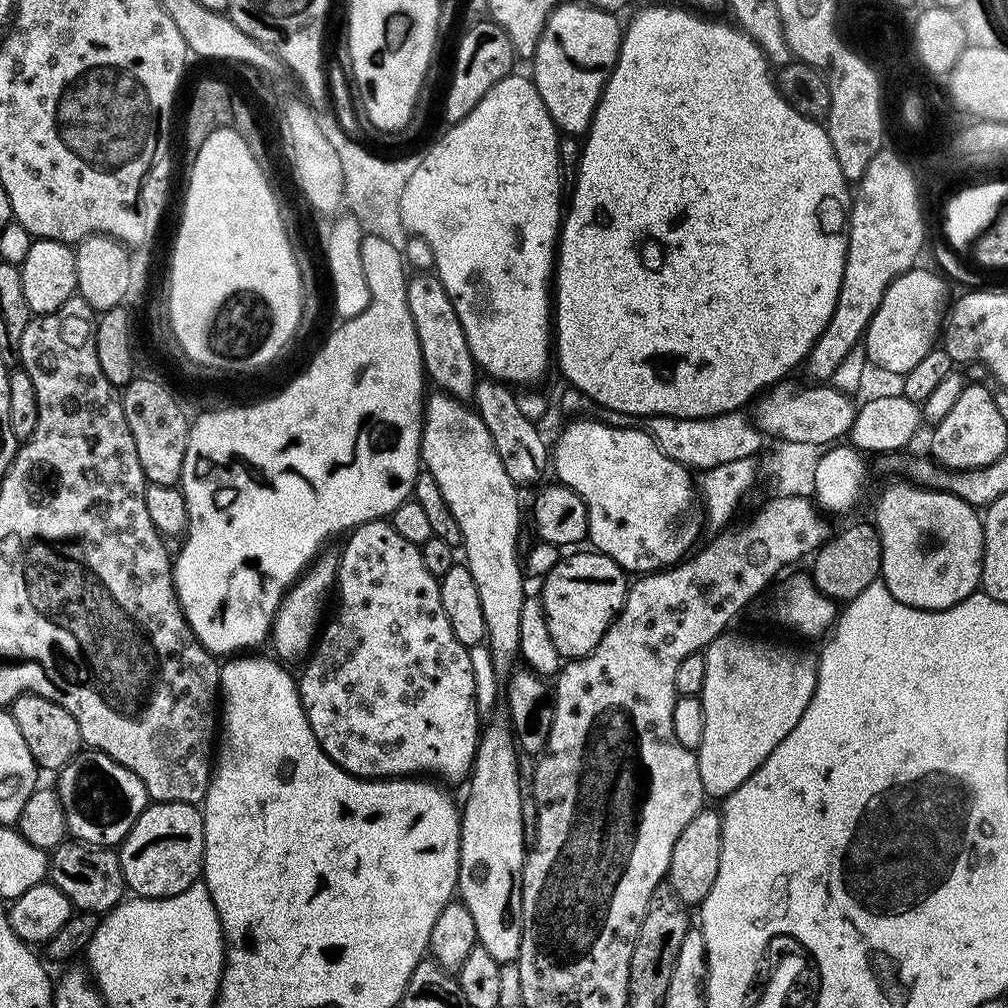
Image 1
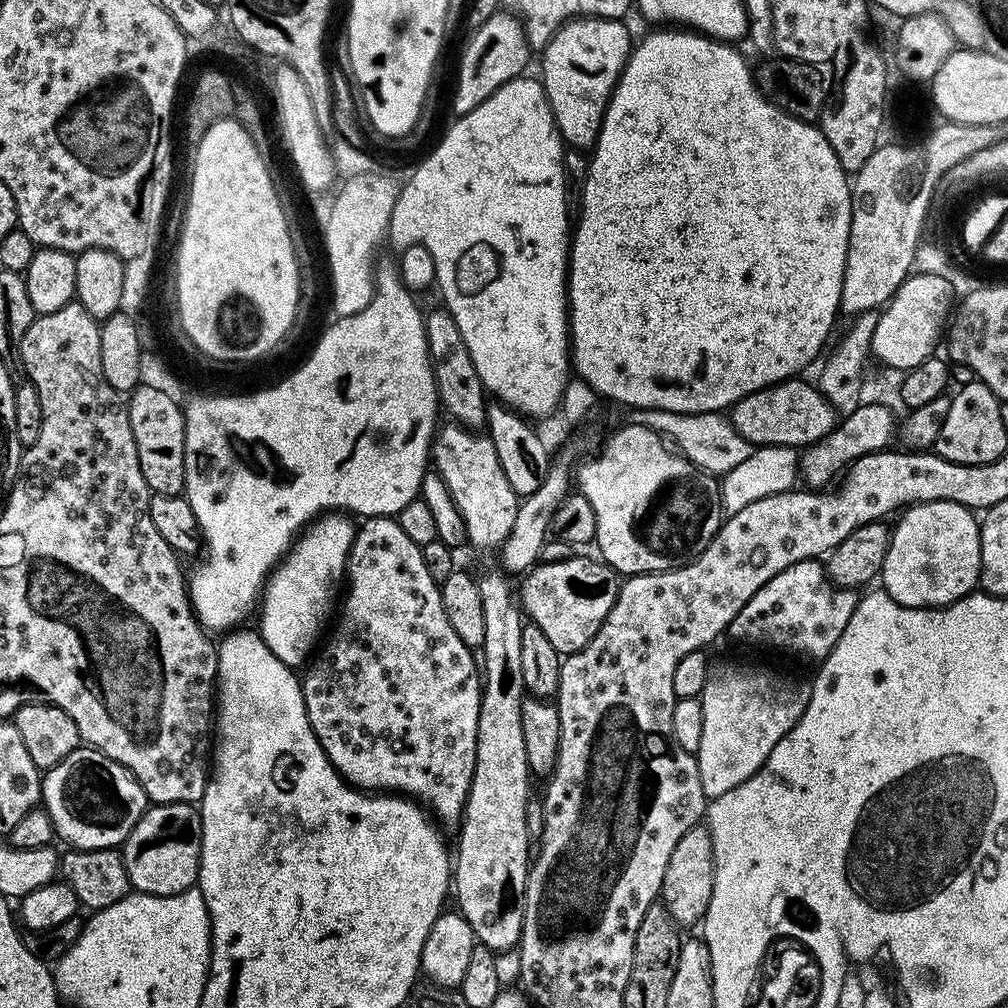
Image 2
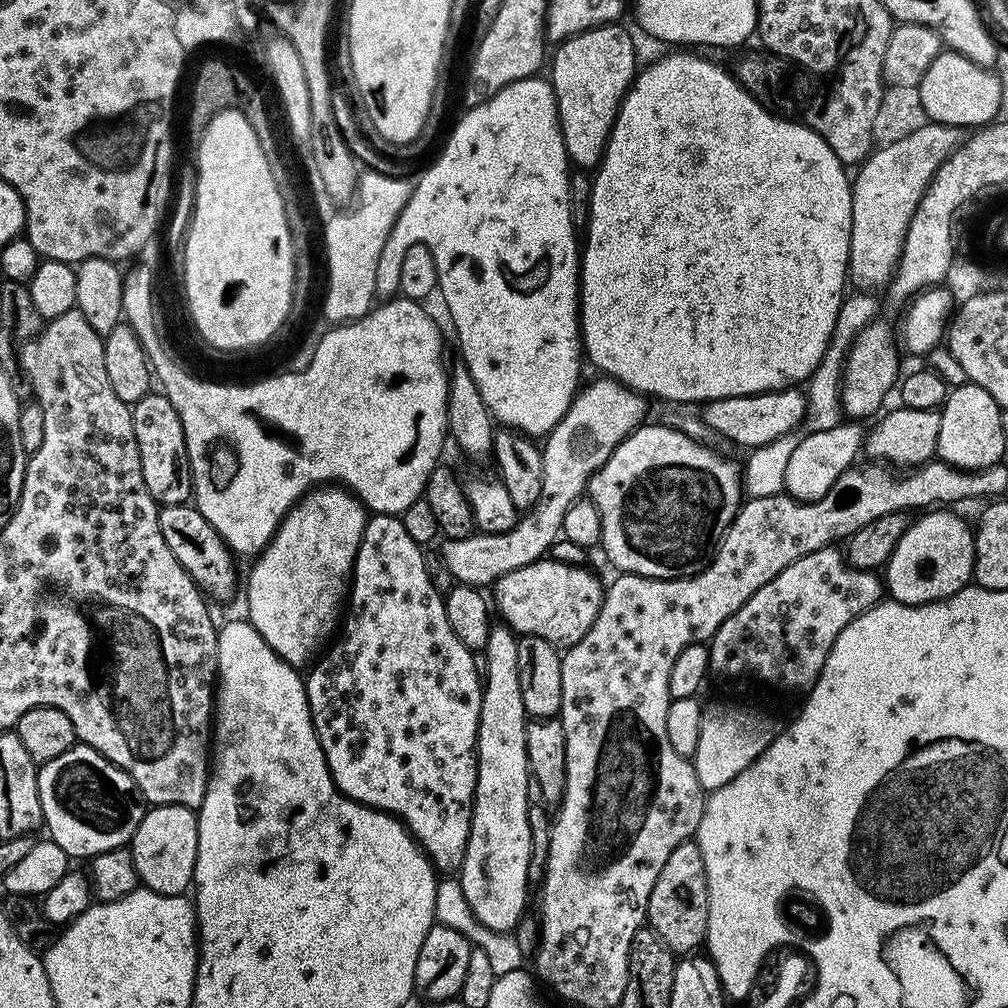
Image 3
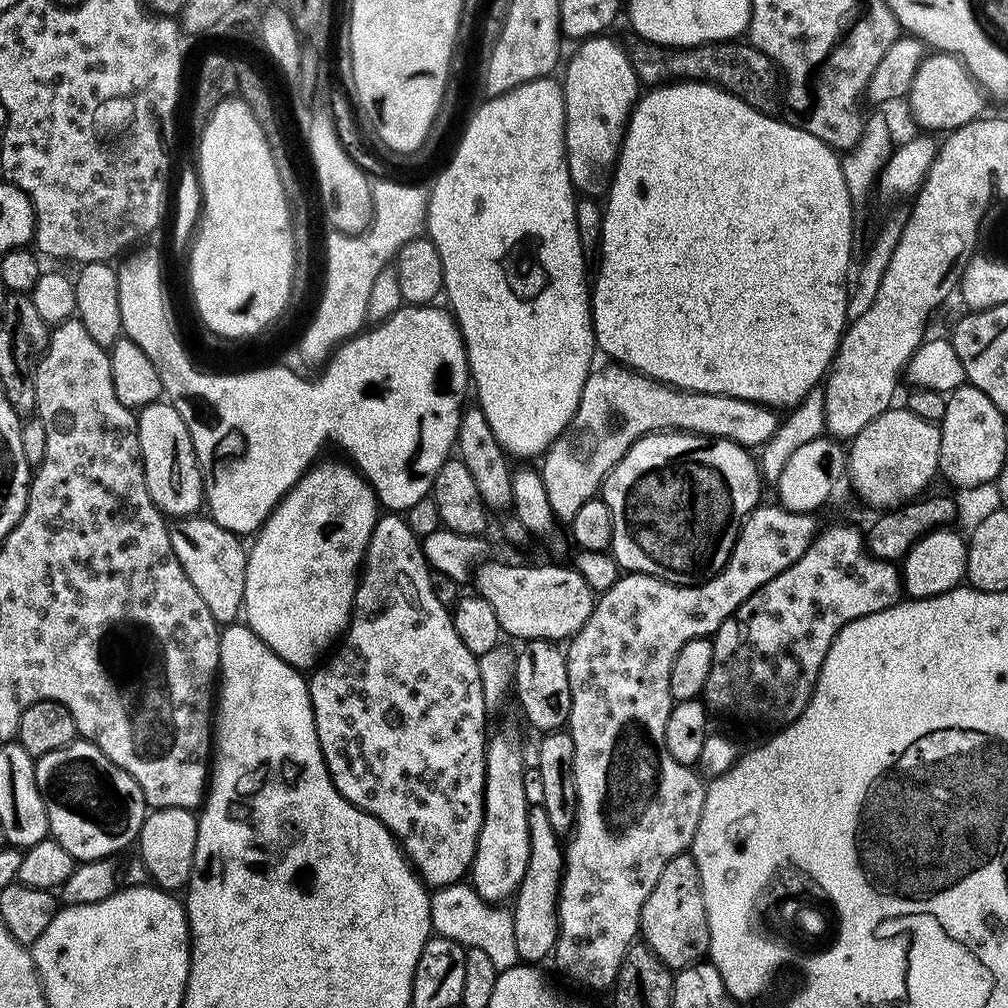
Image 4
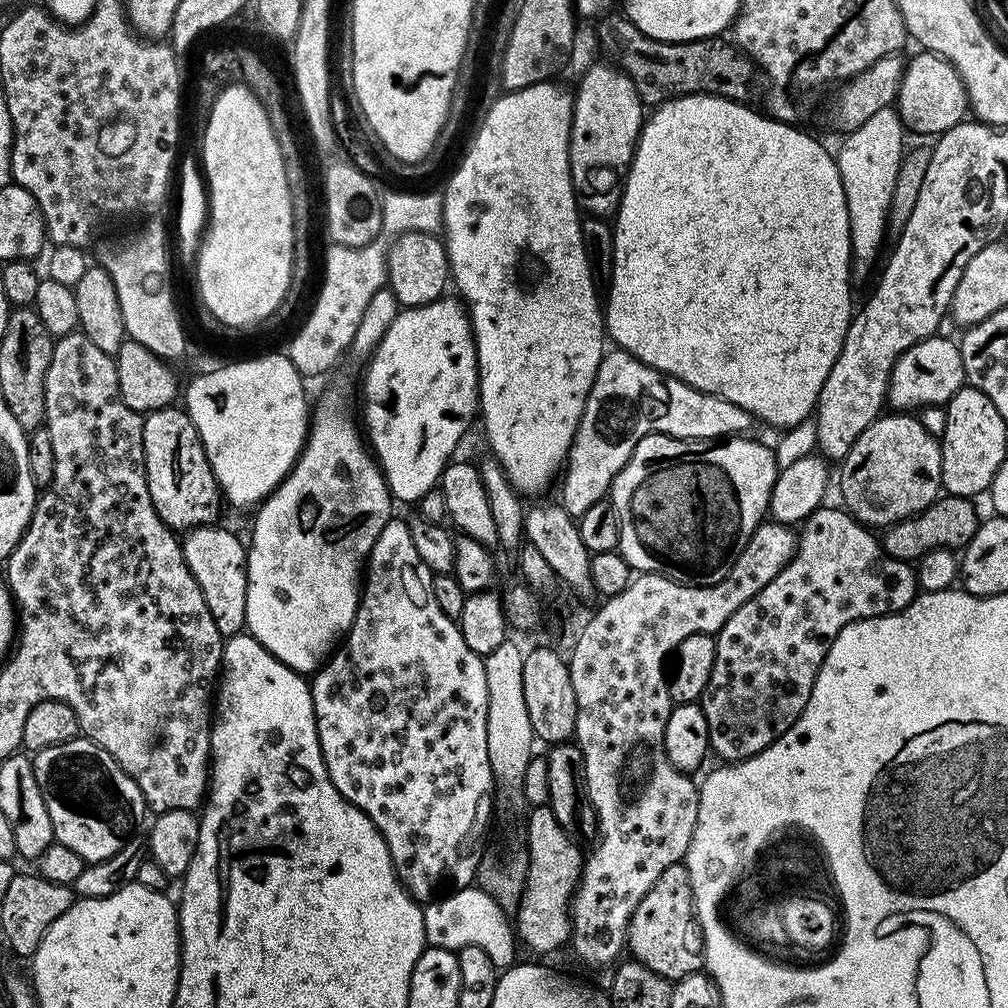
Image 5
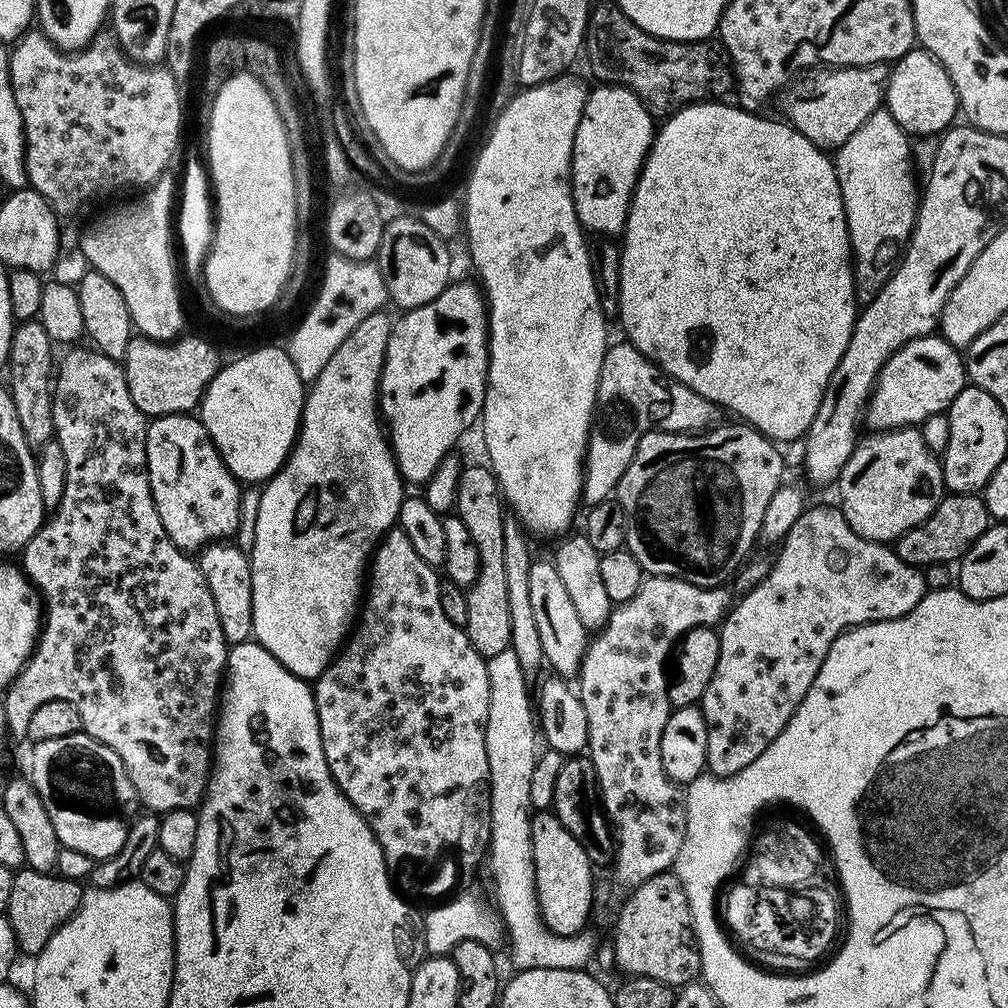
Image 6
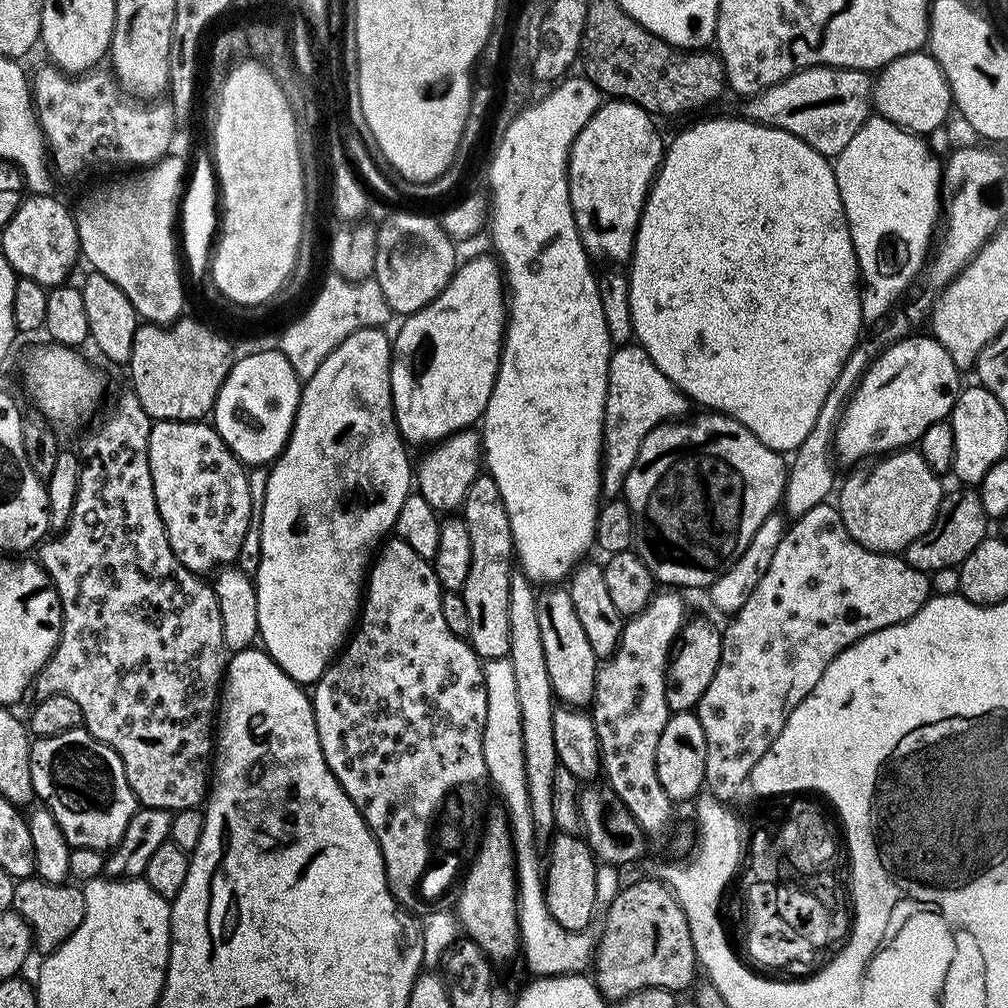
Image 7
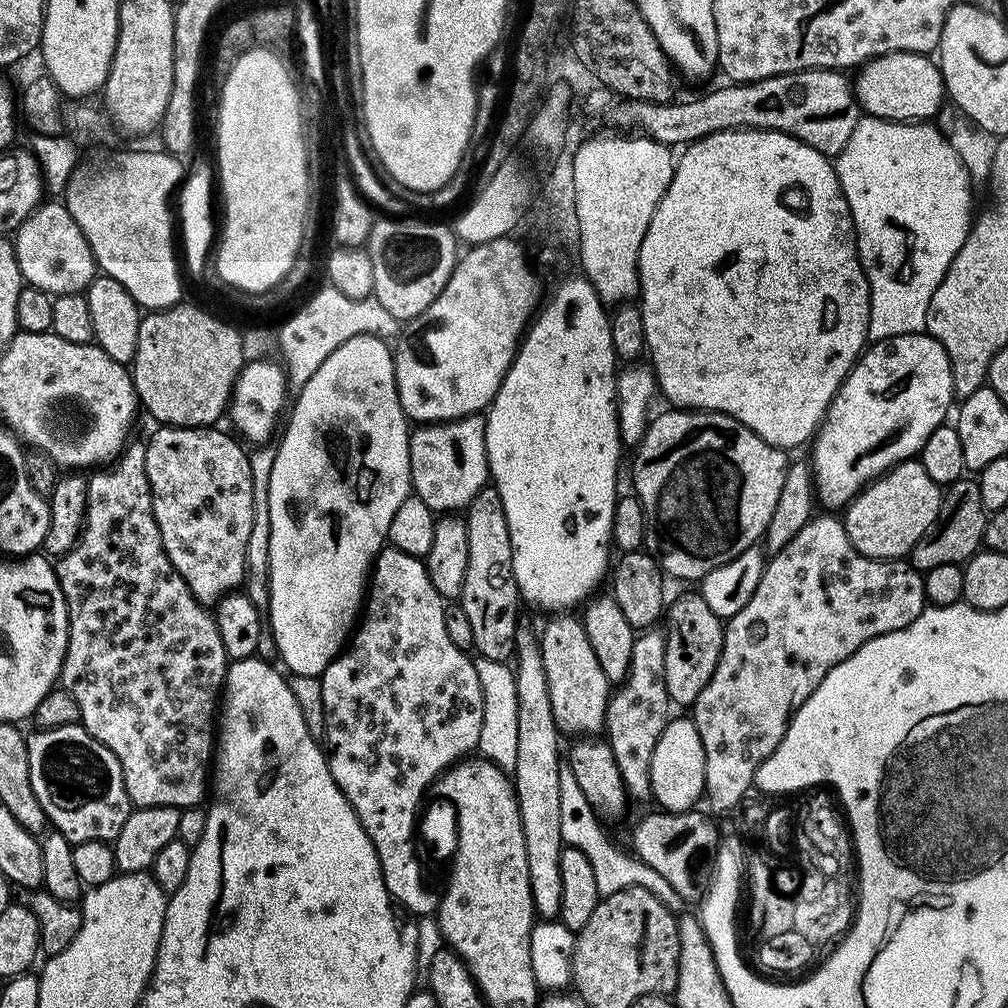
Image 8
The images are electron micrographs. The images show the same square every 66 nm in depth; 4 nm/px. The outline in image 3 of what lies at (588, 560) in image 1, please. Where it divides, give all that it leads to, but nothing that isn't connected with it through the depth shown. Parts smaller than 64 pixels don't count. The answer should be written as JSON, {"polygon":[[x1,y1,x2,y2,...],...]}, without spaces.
{"polygon":[[551,558,535,560,530,566,522,566,502,578,498,578,494,585,494,608,505,625,520,636,537,636,546,638,557,650,573,648,582,642,586,630,594,626,594,618,598,618,598,610,604,601,606,591,605,581,600,581,588,566,578,564,563,564]]}

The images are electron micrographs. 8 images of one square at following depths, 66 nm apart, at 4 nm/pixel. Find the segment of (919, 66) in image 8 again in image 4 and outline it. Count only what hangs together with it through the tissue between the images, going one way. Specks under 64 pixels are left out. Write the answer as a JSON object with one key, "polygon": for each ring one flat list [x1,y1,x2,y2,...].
{"polygon":[[936,52,925,55,918,66,918,74,914,74,914,82,906,97,906,105,912,116,921,124,921,129,929,133,947,134,953,128,961,128,966,122,977,119,985,111,985,93,959,56,950,56,947,52]]}

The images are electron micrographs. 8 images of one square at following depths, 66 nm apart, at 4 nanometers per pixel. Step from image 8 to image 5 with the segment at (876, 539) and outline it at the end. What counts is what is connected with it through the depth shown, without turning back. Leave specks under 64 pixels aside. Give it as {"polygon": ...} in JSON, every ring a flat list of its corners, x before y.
{"polygon":[[881,414,862,434,858,434,858,442,850,446,850,454,839,465,840,496,843,507,851,512,861,524,883,530,890,524,910,518,926,506,940,499,942,495,942,454,940,441,929,434,926,426,922,426,919,415,916,414]]}

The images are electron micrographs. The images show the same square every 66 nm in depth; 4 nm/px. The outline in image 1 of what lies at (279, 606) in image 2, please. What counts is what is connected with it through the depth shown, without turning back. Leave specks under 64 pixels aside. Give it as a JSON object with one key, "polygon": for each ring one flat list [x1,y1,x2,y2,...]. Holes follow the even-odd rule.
{"polygon":[[321,554,308,565,303,576,288,589,284,595,284,601,276,611,276,616,272,620,272,631,270,633,270,644,276,647,275,655,281,661,299,661,307,657,321,627,324,612,324,599,329,599,336,582,336,570,338,560,335,555],[324,612,324,613,323,613],[320,615,321,620,320,620],[280,656,281,657,280,657],[300,656,300,657,299,657]]}

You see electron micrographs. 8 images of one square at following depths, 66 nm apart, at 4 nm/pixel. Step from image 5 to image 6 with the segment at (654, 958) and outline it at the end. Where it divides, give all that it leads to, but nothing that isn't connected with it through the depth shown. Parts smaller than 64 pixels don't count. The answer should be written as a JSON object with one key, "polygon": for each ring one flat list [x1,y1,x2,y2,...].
{"polygon":[[675,871,660,872,654,878,636,885,627,893,628,901,620,908,620,913,616,916,616,937,612,940,612,956,616,959,616,964,625,973,625,977,645,976,654,978,658,982,668,985,669,988,676,990,685,984,693,983,700,976,700,950,694,943,694,933,692,930,692,915,690,914,690,902,686,898,686,890,682,890,682,882,676,877]]}

